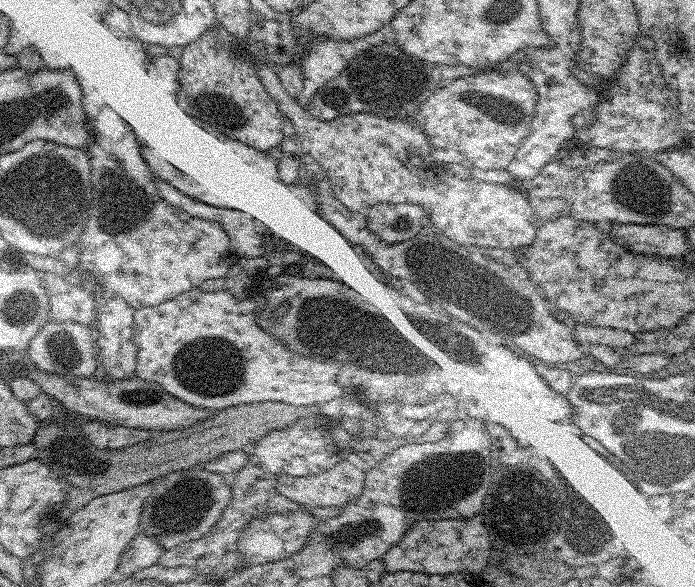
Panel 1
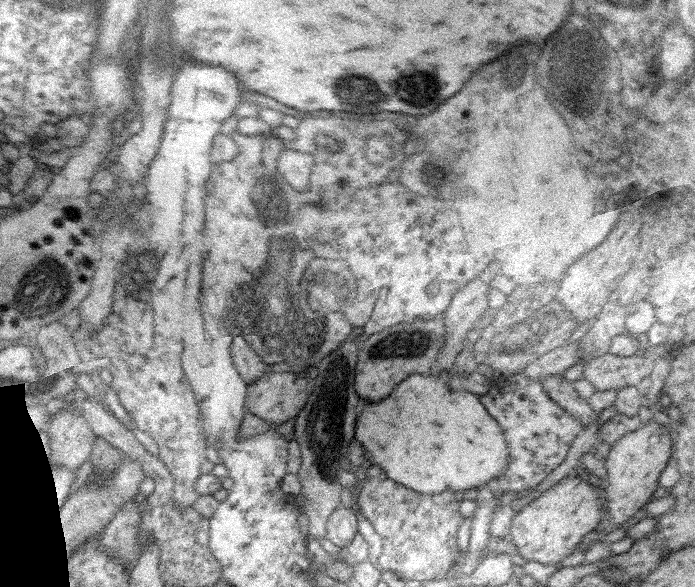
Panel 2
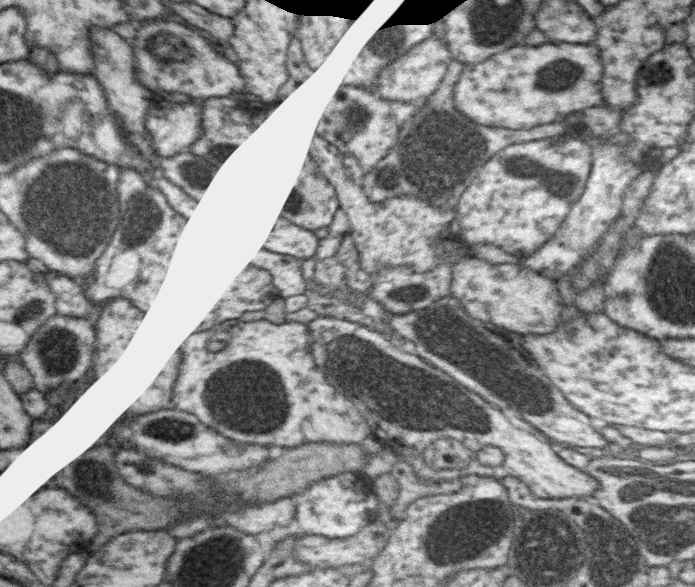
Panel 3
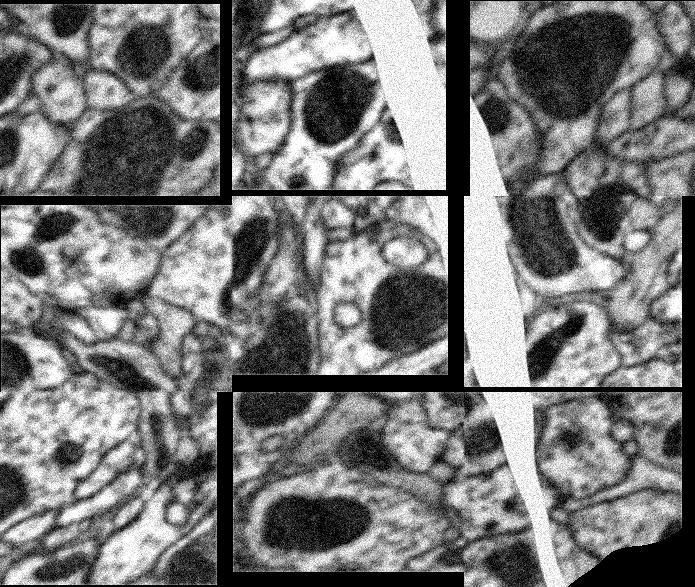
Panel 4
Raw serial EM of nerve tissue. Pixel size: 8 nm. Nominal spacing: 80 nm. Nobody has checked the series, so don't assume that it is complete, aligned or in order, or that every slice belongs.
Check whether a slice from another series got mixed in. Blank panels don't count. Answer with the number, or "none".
2

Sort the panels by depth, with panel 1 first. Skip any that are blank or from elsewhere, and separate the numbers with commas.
1, 3, 4

